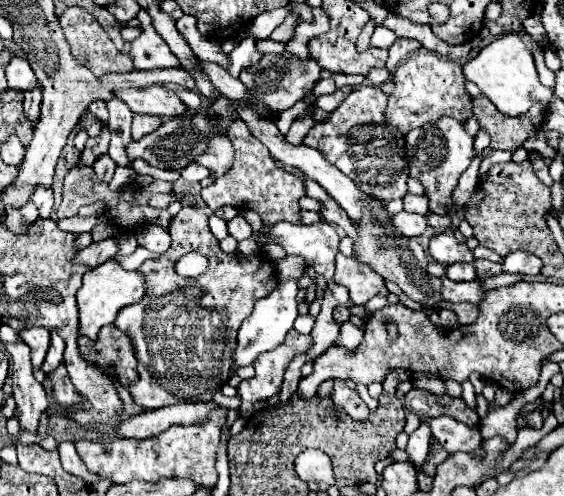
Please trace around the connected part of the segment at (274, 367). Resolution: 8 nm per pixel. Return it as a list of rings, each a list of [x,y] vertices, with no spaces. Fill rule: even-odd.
[[[296,329],[288,331],[282,345],[276,349],[264,353],[254,361],[256,377],[254,379],[242,380],[238,386],[240,395],[240,417],[248,419],[253,412],[253,405],[256,401],[266,401],[276,395],[282,387],[282,377],[288,367],[288,363],[300,355],[306,353],[312,345],[310,335],[300,335]]]

